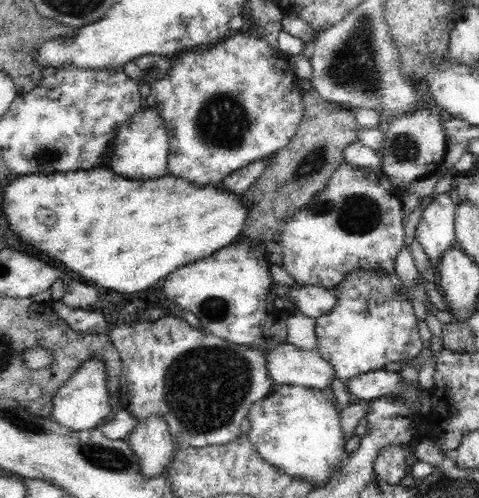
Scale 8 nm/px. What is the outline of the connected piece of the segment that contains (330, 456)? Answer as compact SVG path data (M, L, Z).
M276 384L272 385L267 396L258 400L249 411L251 429L246 433L256 451L267 463L276 465L280 471L292 476L306 478L308 481L324 481L338 465L348 462L344 452L346 440L341 429L341 416L334 406L334 400L324 391L308 388L304 385Z

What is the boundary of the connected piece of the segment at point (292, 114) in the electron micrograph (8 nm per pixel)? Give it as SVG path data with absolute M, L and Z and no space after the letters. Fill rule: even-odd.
M244 31L230 33L227 38L214 42L206 48L185 49L176 56L173 56L172 68L168 69L163 77L152 82L152 92L145 98L147 104L152 108L158 109L160 116L163 116L164 124L168 127L169 153L167 160L167 174L175 177L185 177L196 185L203 185L205 182L215 182L219 184L229 174L235 170L250 164L251 162L265 159L274 152L284 148L296 134L296 128L299 127L300 120L303 119L304 102L302 102L302 92L296 88L296 74L292 72L289 58L282 52L274 58L274 50L270 48L270 43L263 37L254 37Z

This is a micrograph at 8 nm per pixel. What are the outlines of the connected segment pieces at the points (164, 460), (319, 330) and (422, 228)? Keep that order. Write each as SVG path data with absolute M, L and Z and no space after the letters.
M152 414L136 423L126 440L136 453L144 476L156 477L167 470L175 453L172 439L164 415Z
M356 271L338 284L338 303L328 314L316 319L316 349L328 363L335 368L336 376L342 381L354 378L370 371L384 369L388 362L405 362L417 358L422 352L422 338L418 330L418 319L414 316L414 308L405 294L396 286L396 281L390 275L370 275Z
M441 193L424 208L415 230L415 238L437 270L443 256L457 242L455 214L456 204L451 194Z

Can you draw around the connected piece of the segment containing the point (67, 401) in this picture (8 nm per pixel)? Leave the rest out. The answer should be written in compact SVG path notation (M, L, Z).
M92 358L87 360L78 371L72 375L70 380L64 383L58 389L54 400L52 400L53 408L51 419L54 423L60 425L66 431L82 432L90 431L94 428L100 428L100 422L112 411L109 400L109 393L106 382L105 363L100 358Z

